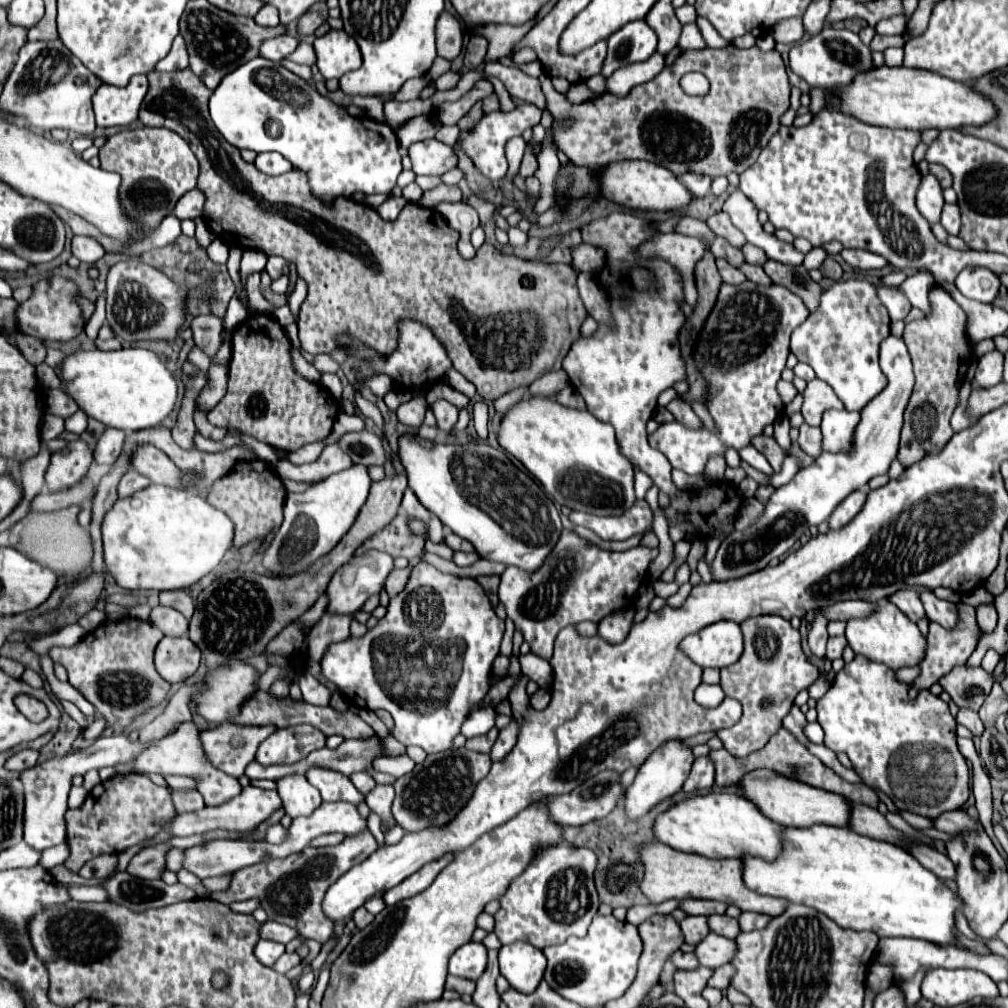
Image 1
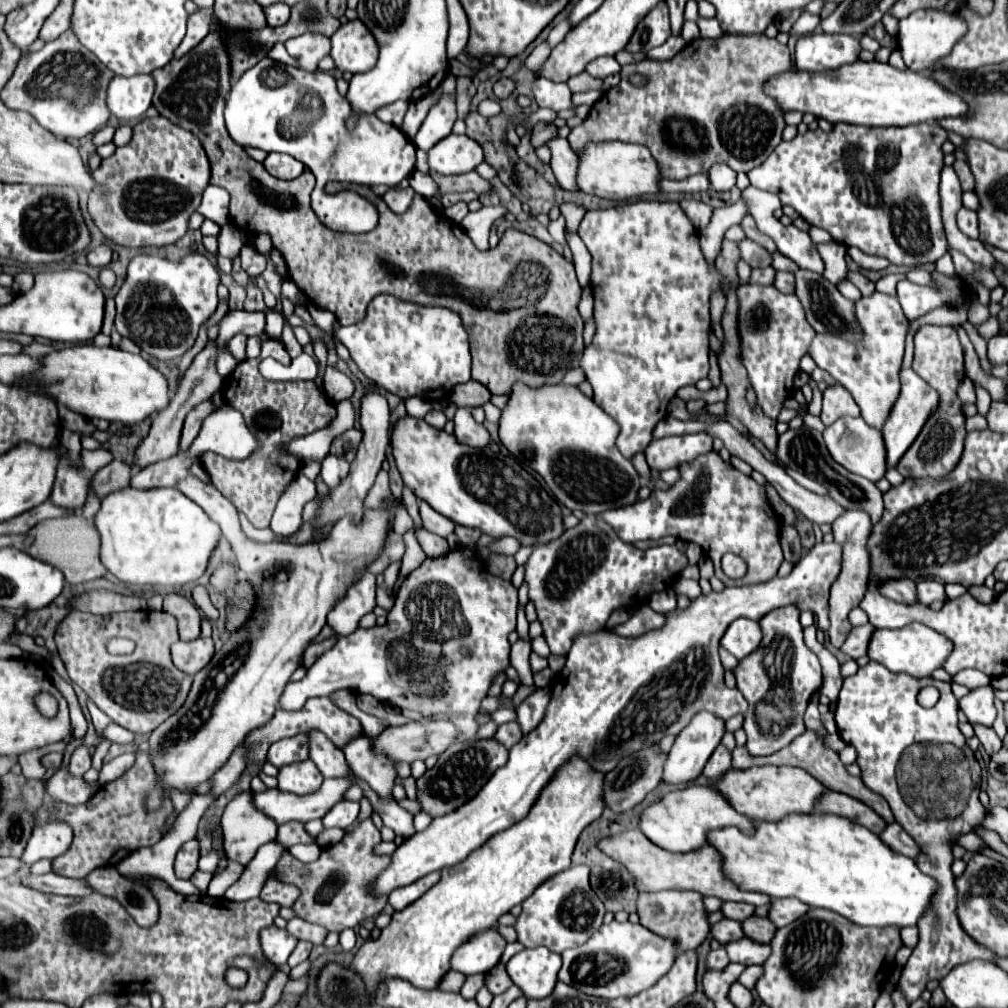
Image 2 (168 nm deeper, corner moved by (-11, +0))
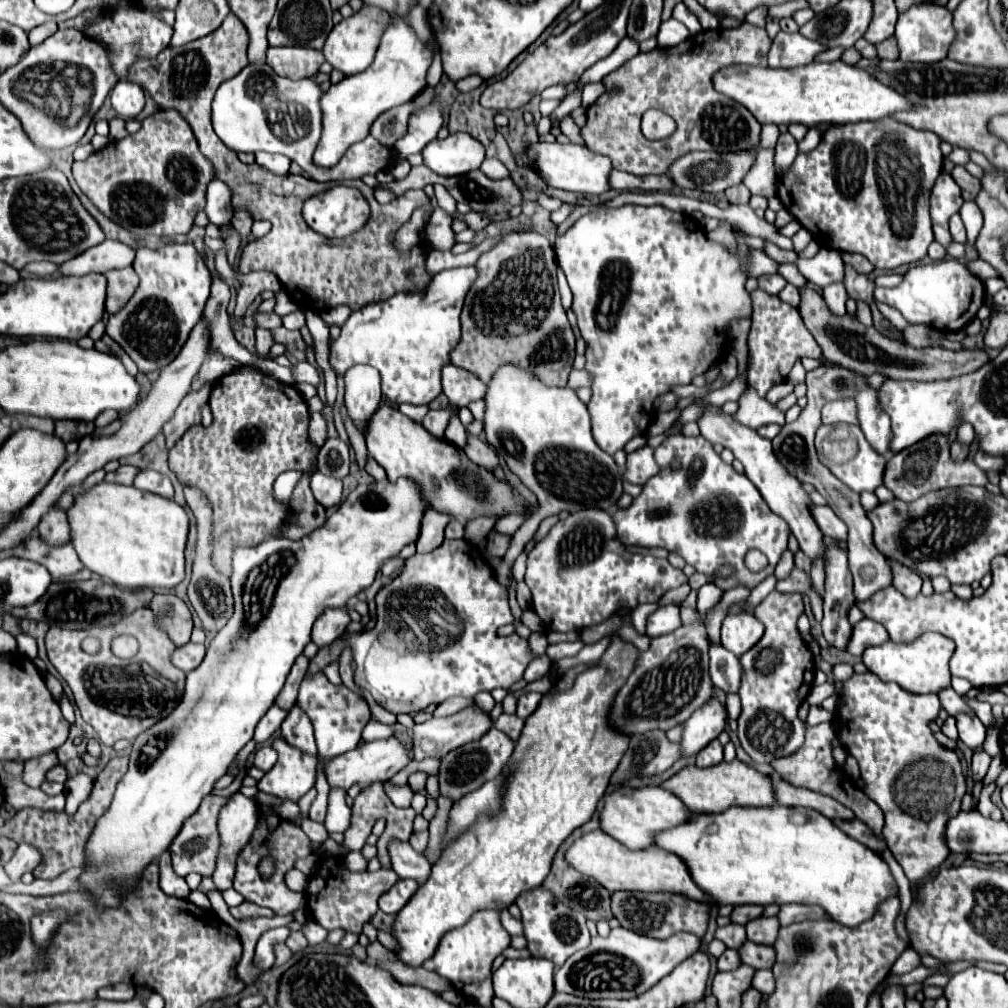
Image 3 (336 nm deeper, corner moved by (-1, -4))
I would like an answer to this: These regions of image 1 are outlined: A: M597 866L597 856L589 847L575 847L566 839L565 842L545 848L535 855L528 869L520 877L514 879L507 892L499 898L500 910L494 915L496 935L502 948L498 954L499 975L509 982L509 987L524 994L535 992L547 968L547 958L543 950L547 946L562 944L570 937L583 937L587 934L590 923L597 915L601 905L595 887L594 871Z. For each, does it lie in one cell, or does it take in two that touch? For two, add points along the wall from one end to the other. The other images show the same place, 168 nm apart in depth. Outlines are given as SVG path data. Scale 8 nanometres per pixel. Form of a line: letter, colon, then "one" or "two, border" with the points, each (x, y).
A: two, border (502, 945), (513, 941), (526, 941), (542, 951)

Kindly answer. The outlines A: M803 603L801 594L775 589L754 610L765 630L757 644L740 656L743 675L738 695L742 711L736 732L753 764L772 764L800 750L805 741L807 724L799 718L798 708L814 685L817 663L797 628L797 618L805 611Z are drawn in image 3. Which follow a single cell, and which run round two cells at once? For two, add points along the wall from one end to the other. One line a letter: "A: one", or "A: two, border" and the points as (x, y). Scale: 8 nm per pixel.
A: one

